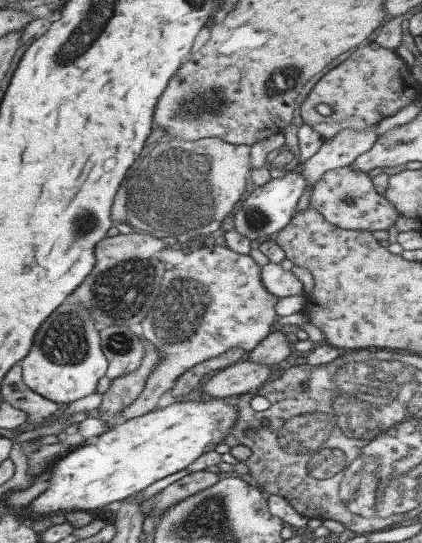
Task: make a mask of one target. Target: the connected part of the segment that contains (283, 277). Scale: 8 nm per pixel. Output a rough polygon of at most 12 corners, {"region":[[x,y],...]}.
{"region":[[279,264],[263,265],[260,280],[275,297],[302,291],[301,282]]}

